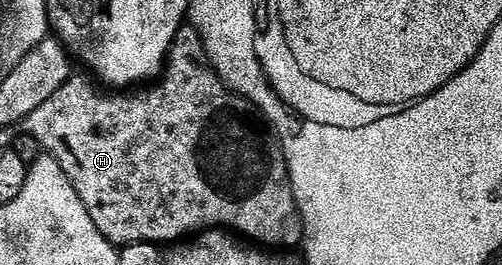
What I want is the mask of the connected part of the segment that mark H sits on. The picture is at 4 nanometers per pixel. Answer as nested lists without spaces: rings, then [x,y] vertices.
[[[184,25],[180,29],[171,45],[171,51],[167,54],[162,75],[154,85],[148,86],[138,93],[112,93],[100,86],[94,78],[83,75],[72,74],[71,78],[65,81],[65,85],[61,85],[61,89],[57,89],[57,93],[53,93],[53,97],[41,101],[41,105],[37,105],[37,109],[33,109],[33,113],[29,113],[29,117],[23,120],[21,127],[22,130],[27,130],[24,132],[30,138],[39,142],[40,148],[45,149],[46,154],[54,157],[57,165],[61,165],[61,169],[65,169],[65,177],[69,177],[73,189],[77,189],[77,197],[81,197],[81,205],[85,205],[85,209],[89,209],[89,217],[93,217],[93,225],[97,225],[99,232],[110,243],[114,243],[116,248],[129,247],[132,243],[171,245],[176,241],[183,241],[188,237],[195,237],[212,229],[226,229],[252,244],[262,245],[267,249],[291,249],[287,247],[298,248],[302,244],[303,219],[299,216],[299,206],[295,200],[295,194],[291,188],[291,178],[287,172],[287,159],[283,156],[279,140],[274,130],[269,129],[259,120],[261,115],[255,104],[250,103],[242,95],[235,94],[213,70],[195,27]]]

